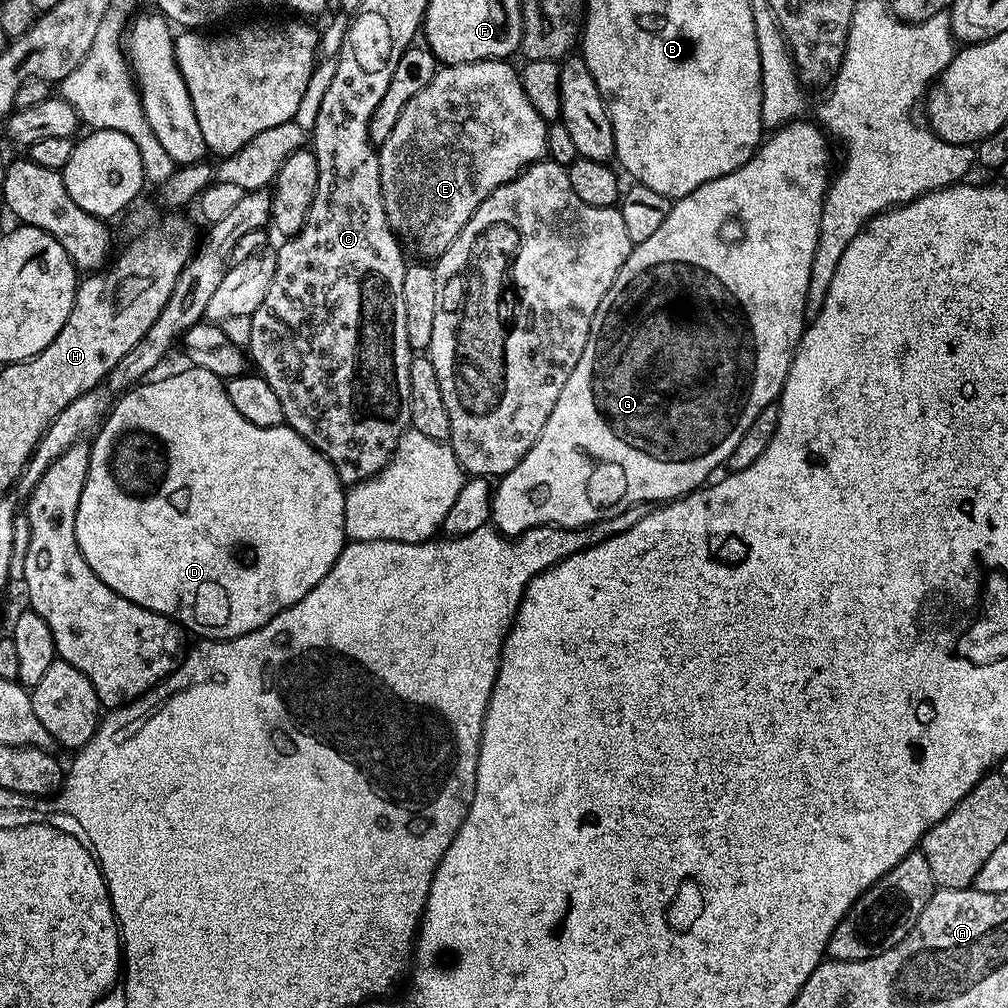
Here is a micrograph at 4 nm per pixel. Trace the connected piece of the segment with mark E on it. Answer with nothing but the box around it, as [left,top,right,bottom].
[379,60,549,257]

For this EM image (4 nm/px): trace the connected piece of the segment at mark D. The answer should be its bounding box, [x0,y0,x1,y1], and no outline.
[76,366,346,640]

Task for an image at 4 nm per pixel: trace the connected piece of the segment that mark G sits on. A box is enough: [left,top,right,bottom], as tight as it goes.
[491,118,832,538]

